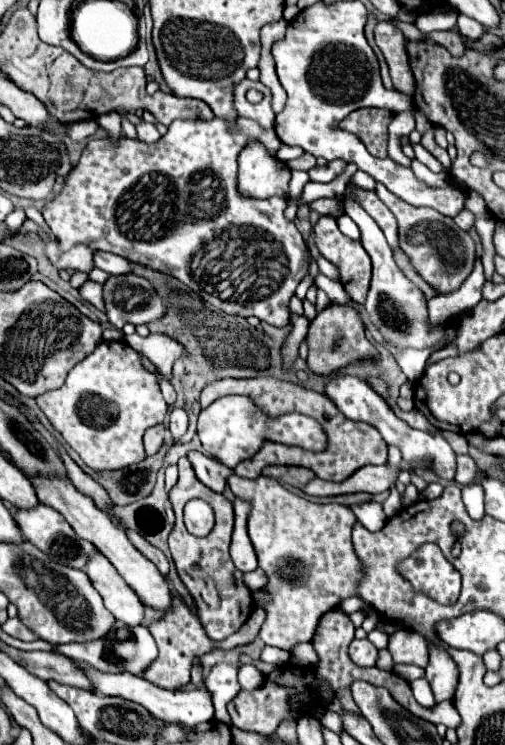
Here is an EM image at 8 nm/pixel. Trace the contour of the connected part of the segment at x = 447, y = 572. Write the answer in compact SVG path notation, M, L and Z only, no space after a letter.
M423 544L415 554L399 562L397 570L415 591L425 593L439 603L451 605L458 600L461 576L435 544Z

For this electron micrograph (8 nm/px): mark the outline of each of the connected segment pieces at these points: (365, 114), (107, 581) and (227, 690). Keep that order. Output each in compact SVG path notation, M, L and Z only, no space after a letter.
M359 108L339 128L355 134L373 156L387 156L387 126L393 114L381 108Z
M93 554L85 568L87 576L91 578L91 584L101 594L105 608L121 622L127 622L129 626L141 624L145 606L137 598L137 594L129 588L129 584L119 576L119 572L113 568L113 564L103 554Z
M221 662L221 664L215 664L213 670L209 672L209 676L205 678L205 686L213 694L215 720L225 722L225 724L231 724L225 706L241 690L239 680L237 680L237 672L239 672L239 664L225 664L225 662Z

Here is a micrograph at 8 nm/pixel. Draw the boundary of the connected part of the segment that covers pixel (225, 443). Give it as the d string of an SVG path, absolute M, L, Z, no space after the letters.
M223 396L211 406L203 408L197 422L197 436L203 444L203 450L219 462L223 462L227 468L235 468L239 462L253 458L261 450L265 440L287 446L299 446L311 452L327 450L327 434L315 418L305 416L301 412L271 418L245 396Z

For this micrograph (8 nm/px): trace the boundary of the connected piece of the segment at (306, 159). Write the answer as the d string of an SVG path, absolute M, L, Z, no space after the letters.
M303 154L301 158L297 158L297 160L291 160L291 162L287 162L287 166L291 168L291 170L311 170L313 166L317 166L317 162L315 162L315 158L313 156L309 156L309 154Z

